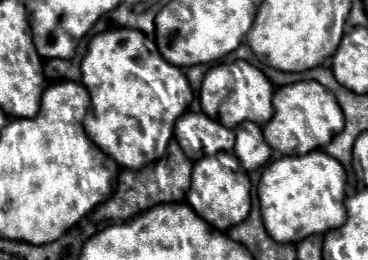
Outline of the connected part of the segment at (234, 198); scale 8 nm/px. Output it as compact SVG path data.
M232 153L202 157L192 167L192 187L190 187L186 199L204 221L208 221L212 227L216 227L220 231L226 231L232 225L242 223L250 213L248 173L242 169L236 155L232 155Z

